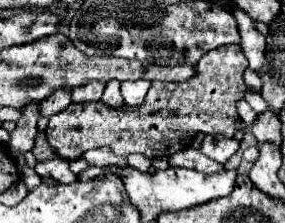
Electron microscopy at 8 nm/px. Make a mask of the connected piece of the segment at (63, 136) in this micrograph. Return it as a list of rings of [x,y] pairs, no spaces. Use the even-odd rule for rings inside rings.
[[[221,46],[207,52],[199,64],[197,74],[185,82],[153,82],[145,102],[137,108],[123,106],[113,110],[103,102],[71,104],[67,110],[49,118],[47,136],[51,148],[65,160],[75,160],[91,148],[107,146],[117,156],[143,154],[147,158],[173,156],[175,152],[191,146],[197,134],[221,134],[233,138],[239,130],[237,102],[245,98],[247,86],[243,72],[247,70],[247,58],[241,46]]]

